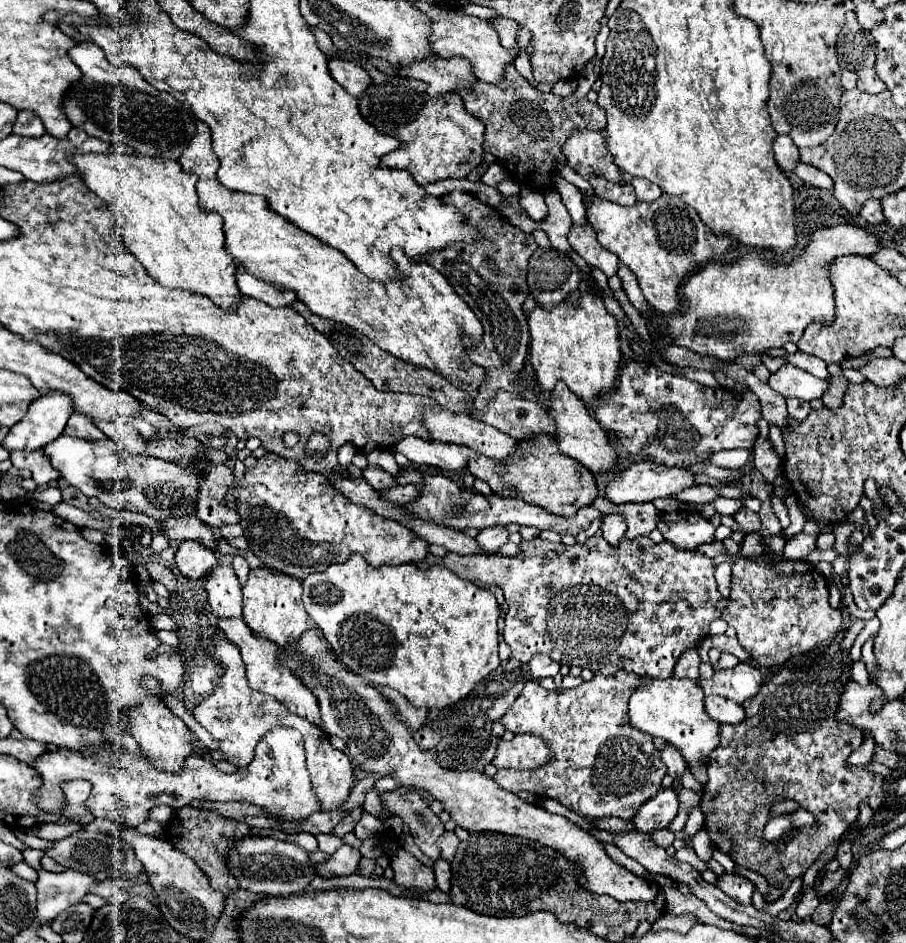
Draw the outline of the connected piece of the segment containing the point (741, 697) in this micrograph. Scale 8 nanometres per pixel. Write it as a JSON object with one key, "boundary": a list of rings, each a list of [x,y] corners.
{"boundary":[[[743,661],[733,669],[717,671],[711,679],[699,679],[699,687],[705,691],[705,695],[721,695],[735,703],[743,703],[745,699],[753,697],[761,683],[763,677],[757,665],[753,667],[751,663]]]}

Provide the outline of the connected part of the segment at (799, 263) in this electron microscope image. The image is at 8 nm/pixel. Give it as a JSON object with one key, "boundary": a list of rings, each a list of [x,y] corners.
{"boundary":[[[837,225],[819,229],[811,235],[809,243],[803,247],[801,255],[793,261],[767,261],[761,253],[755,249],[747,251],[745,257],[733,261],[733,263],[719,263],[711,261],[703,269],[699,269],[693,277],[687,279],[683,285],[683,295],[687,301],[687,309],[679,313],[677,317],[669,317],[663,321],[663,327],[667,329],[667,335],[671,337],[671,343],[681,345],[689,351],[695,351],[699,355],[711,355],[721,361],[735,359],[741,353],[761,353],[771,347],[783,347],[783,343],[793,341],[797,343],[805,331],[805,327],[815,321],[823,319],[831,323],[835,315],[833,305],[833,287],[827,279],[827,263],[841,255],[865,255],[871,257],[879,249],[879,241],[875,235],[867,233],[861,227],[855,225]]]}

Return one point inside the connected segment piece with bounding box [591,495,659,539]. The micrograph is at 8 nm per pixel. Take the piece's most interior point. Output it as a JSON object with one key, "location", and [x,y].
{"location":[641,518]}

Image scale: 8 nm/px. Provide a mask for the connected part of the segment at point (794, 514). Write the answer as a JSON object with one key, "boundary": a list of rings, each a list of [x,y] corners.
{"boundary":[[[794,494],[788,495],[789,496],[786,496],[784,503],[788,509],[790,525],[784,531],[787,537],[791,538],[802,531],[807,518],[798,507],[797,497]]]}

